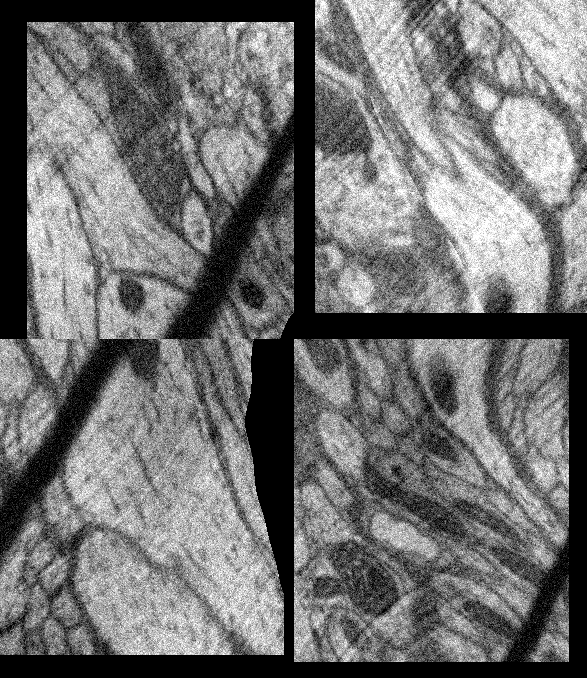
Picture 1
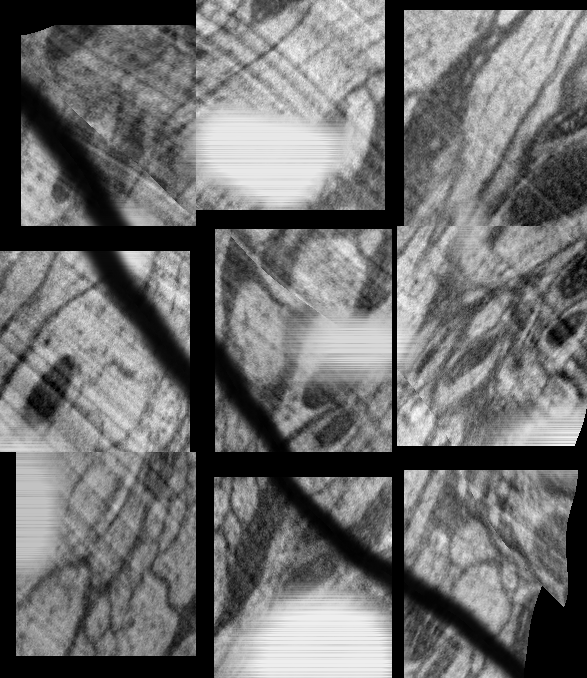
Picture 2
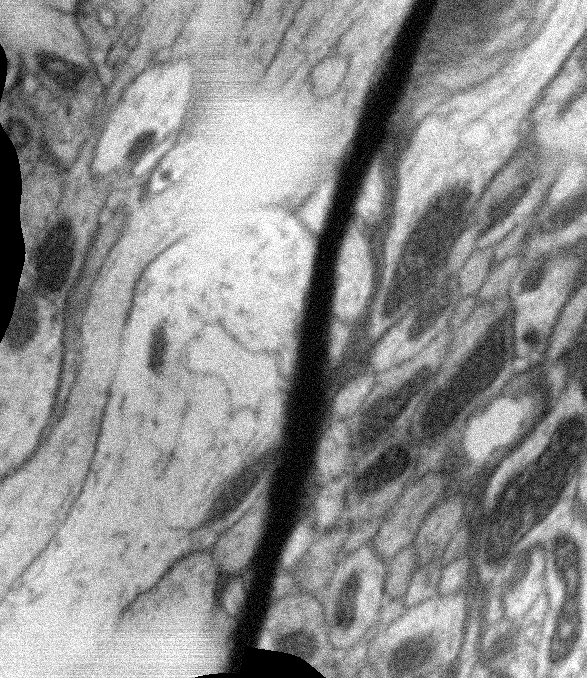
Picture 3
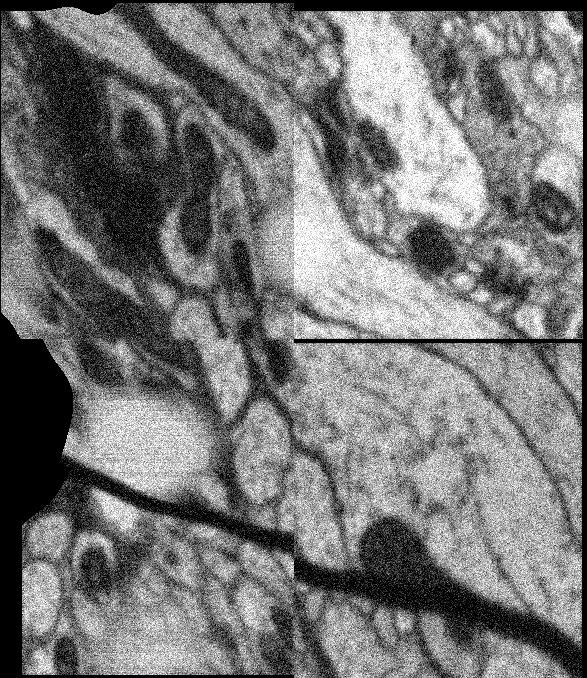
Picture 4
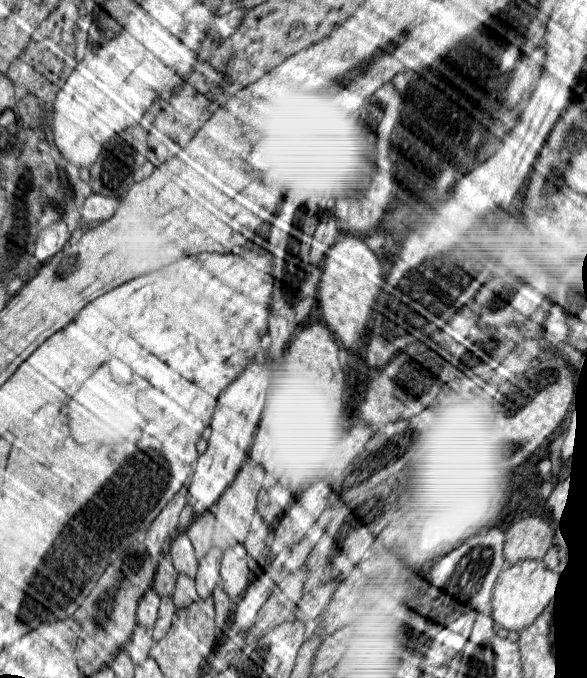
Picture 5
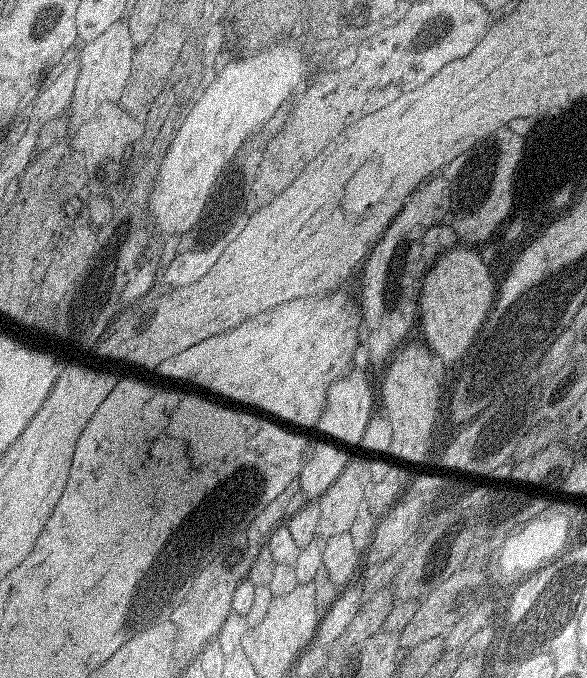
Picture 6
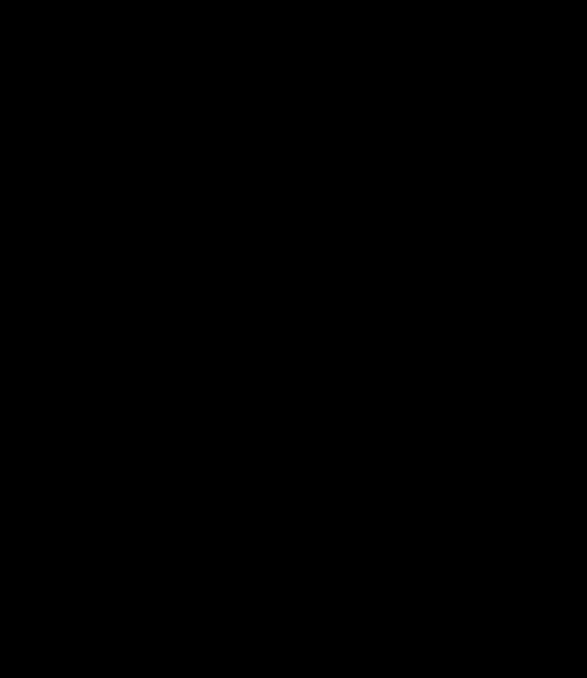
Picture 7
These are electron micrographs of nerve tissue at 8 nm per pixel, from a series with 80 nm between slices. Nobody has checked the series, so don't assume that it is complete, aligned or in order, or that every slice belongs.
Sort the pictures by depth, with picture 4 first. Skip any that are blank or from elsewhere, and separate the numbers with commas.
4, 5, 6, 3, 2, 1

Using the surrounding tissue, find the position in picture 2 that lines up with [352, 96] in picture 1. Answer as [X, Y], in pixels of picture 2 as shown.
[526, 176]

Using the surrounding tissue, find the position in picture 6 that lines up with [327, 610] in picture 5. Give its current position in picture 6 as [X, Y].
[433, 609]

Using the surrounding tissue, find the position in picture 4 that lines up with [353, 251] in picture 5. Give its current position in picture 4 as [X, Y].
[197, 302]

